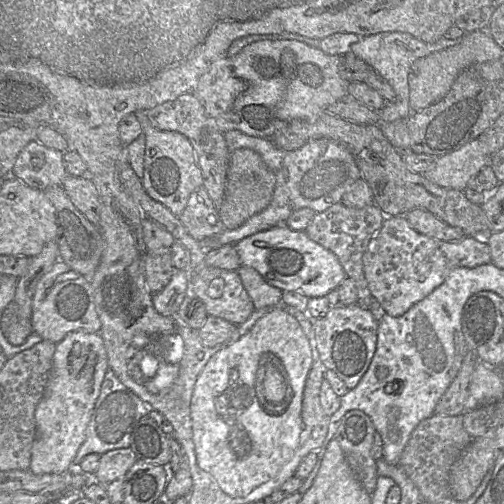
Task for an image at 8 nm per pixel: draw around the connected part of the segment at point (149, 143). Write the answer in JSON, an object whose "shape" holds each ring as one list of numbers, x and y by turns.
{"shape":[[146,110,135,113,146,138,142,184,147,194,179,216,190,194,203,186,203,176,190,141,175,131,160,131,149,121]]}

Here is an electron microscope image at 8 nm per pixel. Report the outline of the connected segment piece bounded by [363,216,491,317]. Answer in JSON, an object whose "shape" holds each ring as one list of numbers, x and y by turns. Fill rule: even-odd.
{"shape":[[396,216,387,217,370,240,363,255,363,271,372,296,388,315,399,317,440,286,454,268,474,268,490,262,486,239,437,240,414,230,405,216]]}

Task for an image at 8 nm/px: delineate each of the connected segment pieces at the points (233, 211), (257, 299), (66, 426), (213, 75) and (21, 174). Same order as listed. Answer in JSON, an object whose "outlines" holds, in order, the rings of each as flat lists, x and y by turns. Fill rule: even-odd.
{"outlines":[[[240,148,232,152,224,199,219,208,224,228,235,229,251,216,265,209,272,200,275,183,276,172,268,168,257,152,249,148]],[[240,266,238,274,255,309,273,306,282,301,282,290,269,284,255,269]],[[81,330,71,331,56,344,46,387,35,409,36,433,28,468,33,474,58,474,72,468,78,449,86,439,86,430,91,419,92,410,100,394,101,385,108,369,107,352,99,333,87,333]],[[261,40,253,42,244,47,237,55,229,57,225,56,215,61,210,69,201,77,194,94,198,97,204,106,206,114,212,118,218,128,226,133,230,130,239,130,249,136,270,138,284,124,294,120,314,119,321,113,326,112,329,105,333,104,340,98,348,94,349,82,341,77,339,66,341,56,333,56,324,53,319,48,311,47,301,41,296,40]],[[36,140,31,141,13,161,10,176,42,191,49,186,61,186,68,175,63,155,62,151,47,148]]]}

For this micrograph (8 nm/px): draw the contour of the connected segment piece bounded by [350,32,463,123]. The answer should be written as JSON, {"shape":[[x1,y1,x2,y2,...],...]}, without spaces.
{"shape":[[383,32,362,37,361,40,351,45,350,53,353,53,357,58,366,62,383,77,391,85,396,94,395,100,386,103,380,110,381,123,390,123,400,119,406,119,412,113,409,105,408,83,408,75,412,64,419,58,455,46,459,44,462,39,463,37,448,39,443,36,434,43,426,43,407,33]]}

